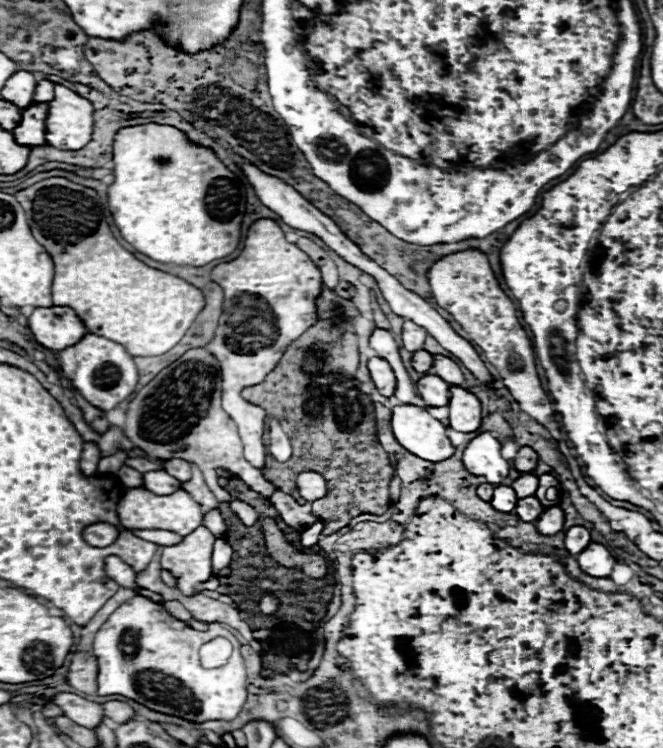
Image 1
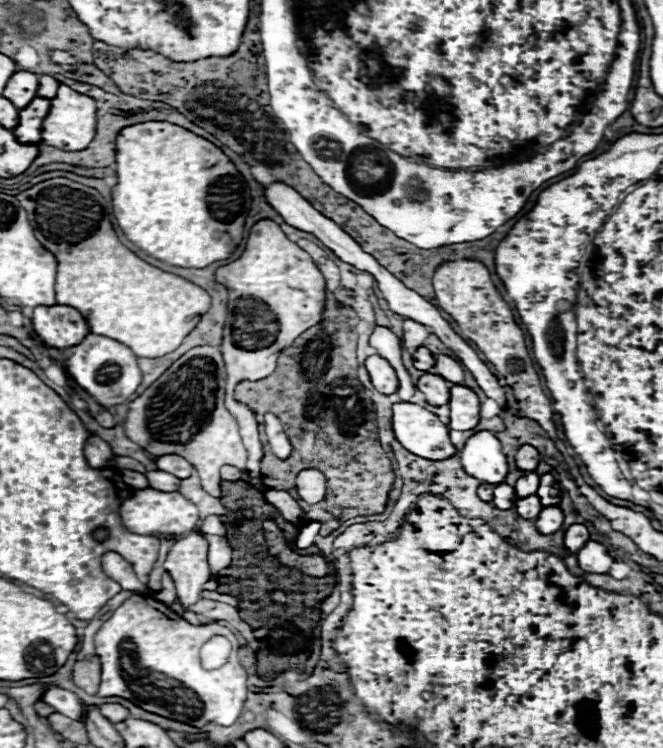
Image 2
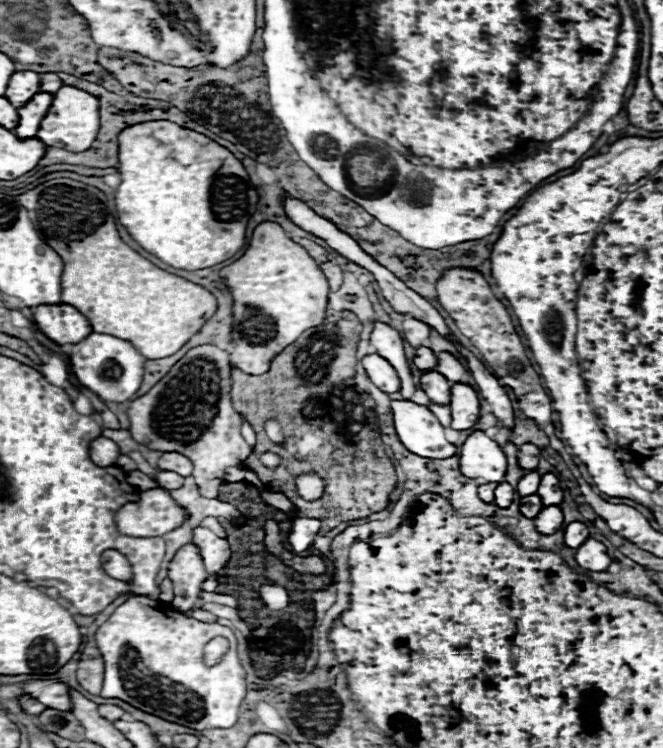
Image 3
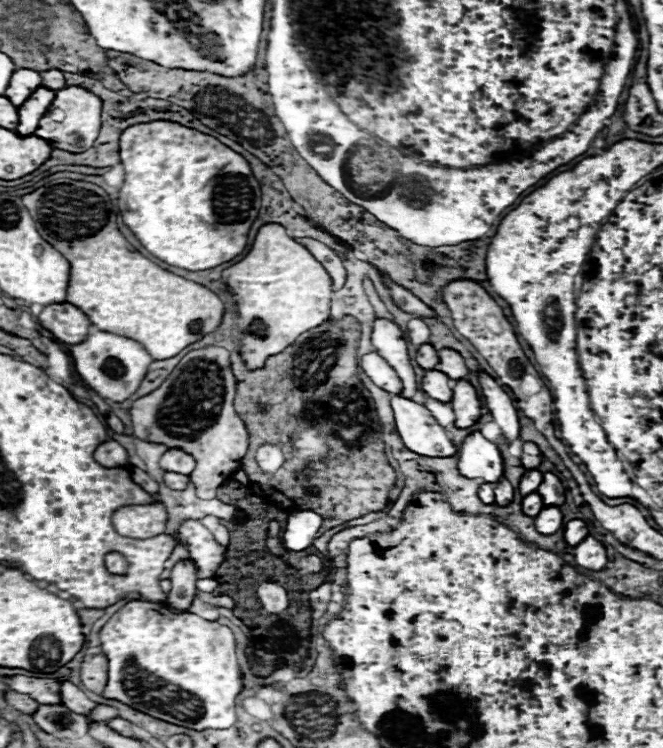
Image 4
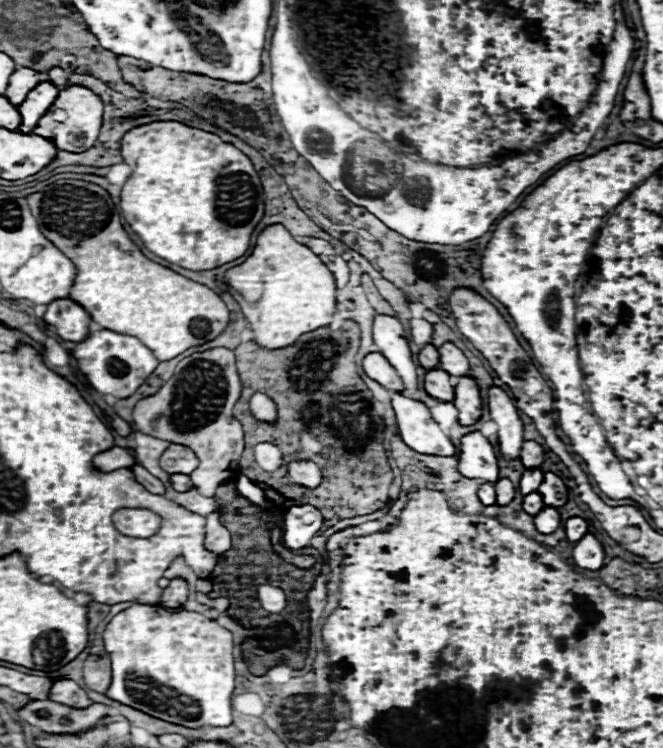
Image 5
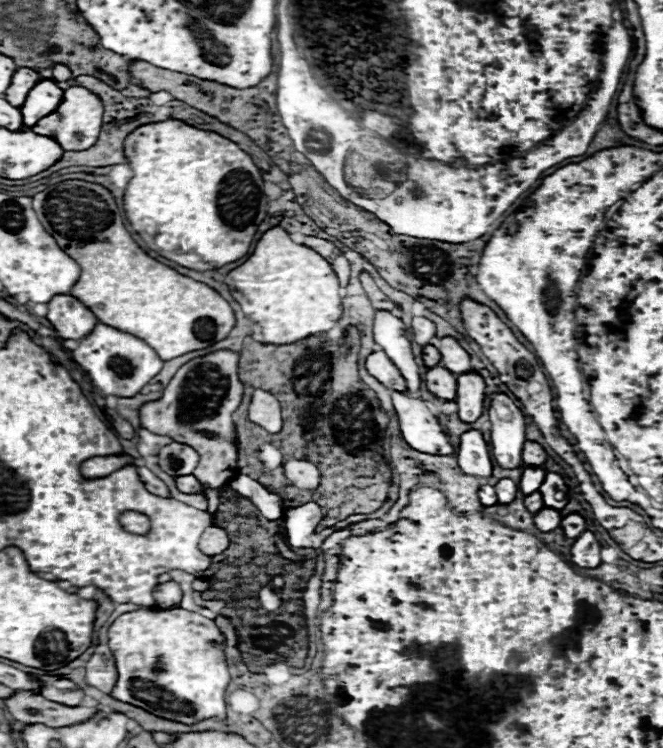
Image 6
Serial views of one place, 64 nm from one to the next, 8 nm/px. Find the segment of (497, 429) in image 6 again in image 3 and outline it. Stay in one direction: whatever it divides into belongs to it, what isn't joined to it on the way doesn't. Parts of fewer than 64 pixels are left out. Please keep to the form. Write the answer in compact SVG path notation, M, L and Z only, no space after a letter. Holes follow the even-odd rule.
M460 346L460 352L468 358L468 368L472 370L472 376L482 392L482 396L492 404L492 414L496 416L496 420L506 426L506 428L514 428L514 410L512 410L512 402L506 394L506 390L500 386L498 378L492 376L484 364L472 356L464 346Z

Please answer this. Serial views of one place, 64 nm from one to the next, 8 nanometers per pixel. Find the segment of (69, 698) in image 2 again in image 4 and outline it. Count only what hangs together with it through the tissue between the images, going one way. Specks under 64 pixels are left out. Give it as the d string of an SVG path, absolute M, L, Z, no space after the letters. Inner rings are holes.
M4 676L2 678L4 684L8 684L12 690L28 694L30 698L34 698L38 704L62 704L60 702L60 682L52 680L52 678L30 678L30 676Z

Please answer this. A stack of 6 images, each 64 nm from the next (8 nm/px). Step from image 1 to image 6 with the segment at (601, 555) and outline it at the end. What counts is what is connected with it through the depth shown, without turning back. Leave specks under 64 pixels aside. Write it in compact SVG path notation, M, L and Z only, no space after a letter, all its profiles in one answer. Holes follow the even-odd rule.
M582 532L572 544L572 562L580 568L596 568L600 560L600 542L592 532Z

